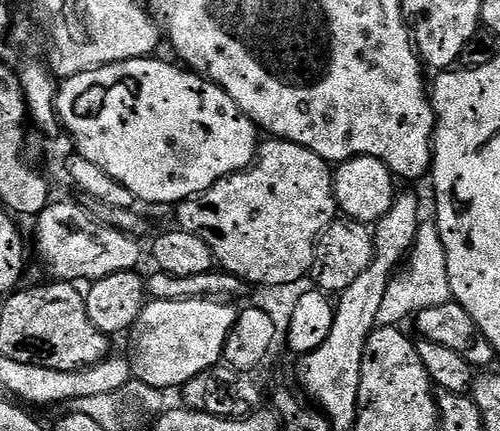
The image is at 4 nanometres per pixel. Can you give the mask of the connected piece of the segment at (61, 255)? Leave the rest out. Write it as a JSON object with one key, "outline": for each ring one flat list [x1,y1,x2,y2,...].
{"outline":[[59,200,47,205,47,209,37,217,39,224,35,228,35,248,39,251,39,260,47,267,47,272,52,281,55,282,94,282,105,278,109,274,118,272,136,271,145,260,145,248,139,245,140,241,136,237,129,236,127,233,109,226,105,221,99,219,94,211,82,208,79,204,74,204,71,200]]}

